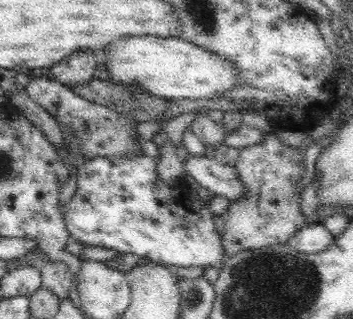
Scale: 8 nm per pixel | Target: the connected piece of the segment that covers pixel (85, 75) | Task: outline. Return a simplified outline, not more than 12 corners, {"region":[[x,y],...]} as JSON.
{"region":[[91,53],[73,55],[48,68],[61,85],[87,85],[101,59]]}

